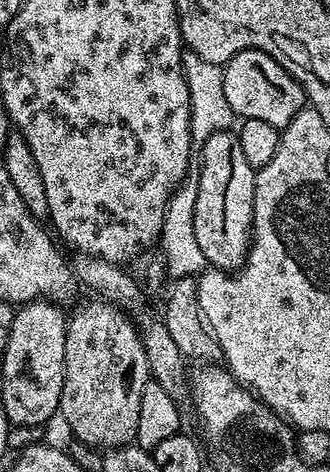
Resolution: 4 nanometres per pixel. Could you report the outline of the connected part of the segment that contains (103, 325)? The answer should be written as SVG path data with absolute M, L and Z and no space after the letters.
M93 300L94 302L86 302L73 315L69 315L66 323L66 339L64 340L64 360L66 367L64 368L64 384L62 385L62 395L60 396L60 418L66 421L66 426L83 442L86 446L102 446L101 448L117 448L120 446L128 446L134 442L136 436L136 424L140 421L140 396L144 393L144 384L148 384L151 380L148 356L145 354L145 348L142 347L142 341L139 338L139 327L129 322L127 315L110 302L103 300Z

